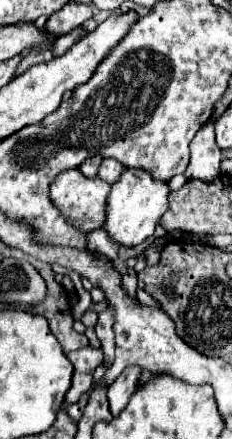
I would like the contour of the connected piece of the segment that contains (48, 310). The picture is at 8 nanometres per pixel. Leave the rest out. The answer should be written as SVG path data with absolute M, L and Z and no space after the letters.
M43 271L43 277L47 283L47 295L45 295L43 303L33 307L33 311L39 315L45 315L53 335L63 345L65 353L87 347L89 345L87 337L73 331L73 315L69 309L69 297L67 297L65 289L55 281L55 273Z

